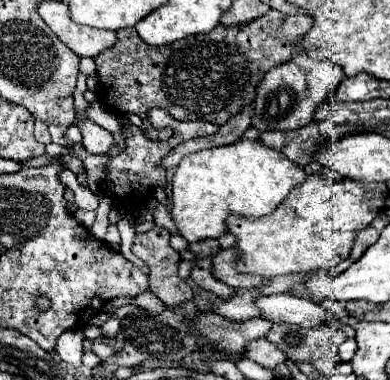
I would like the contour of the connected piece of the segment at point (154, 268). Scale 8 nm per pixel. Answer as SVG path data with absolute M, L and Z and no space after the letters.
M151 228L149 232L143 232L143 234L137 234L135 242L133 242L133 254L141 260L145 260L151 268L151 278L149 278L149 290L167 306L167 308L177 308L181 306L183 302L189 302L193 300L193 290L189 284L185 284L183 280L179 280L177 276L177 266L181 262L181 256L177 250L171 248L169 244L169 232L165 228Z

